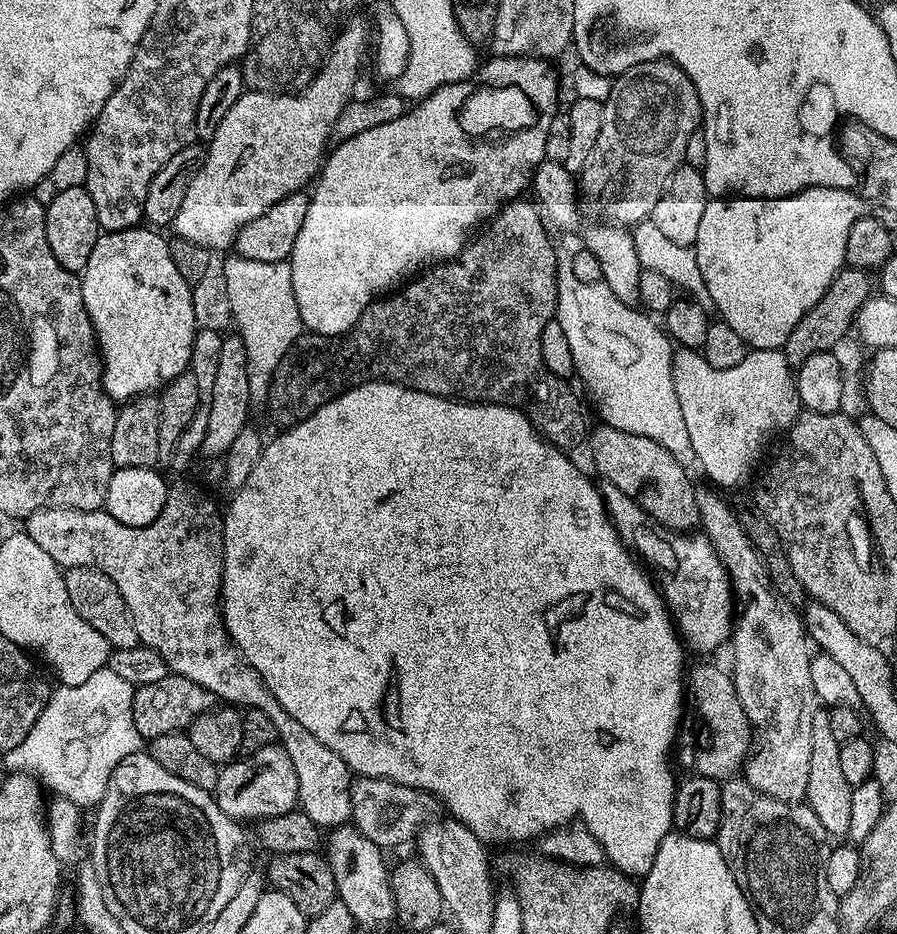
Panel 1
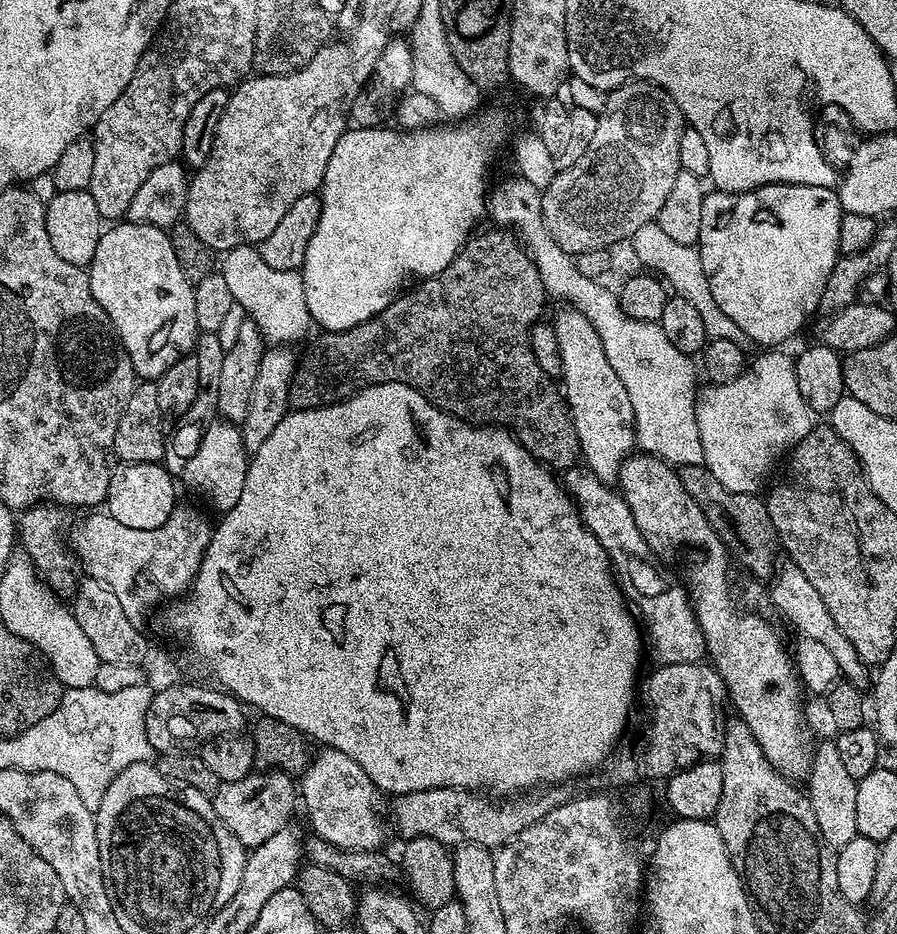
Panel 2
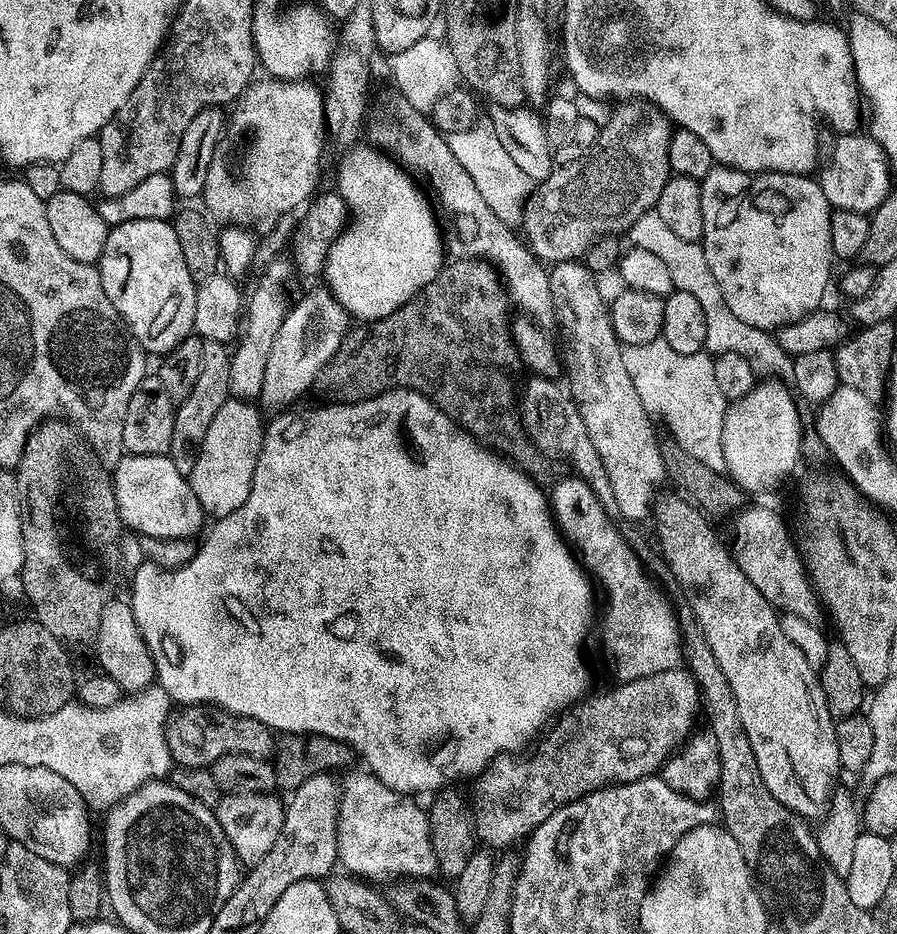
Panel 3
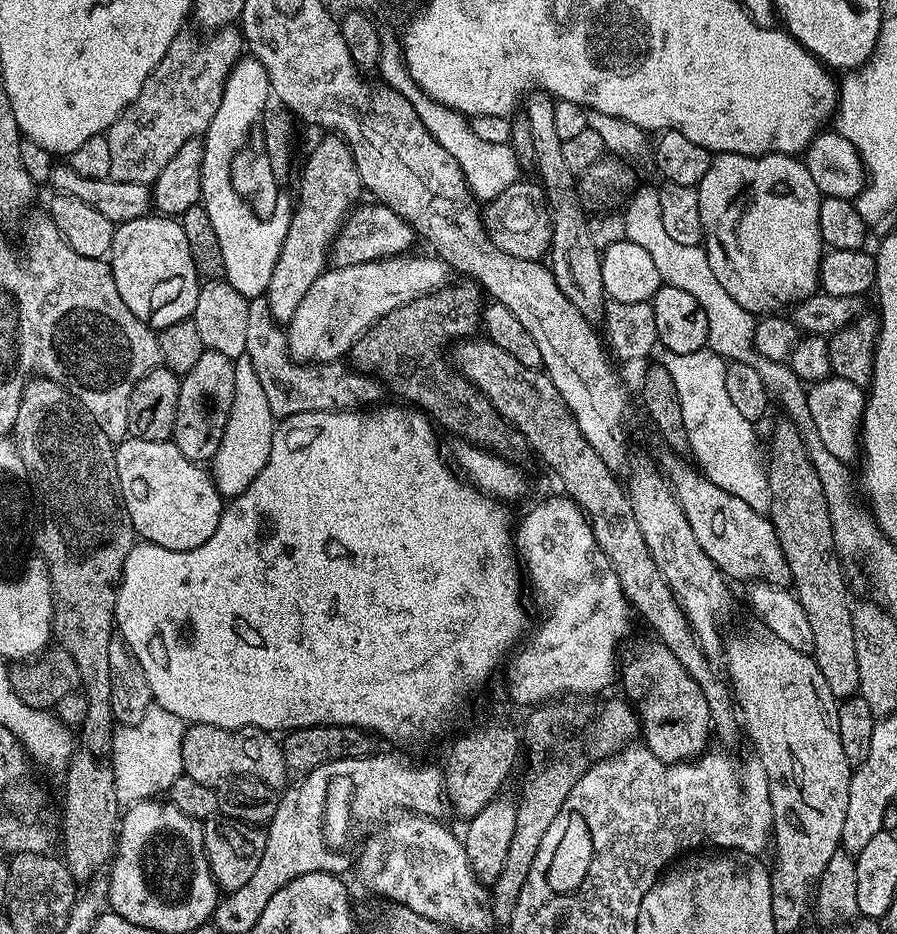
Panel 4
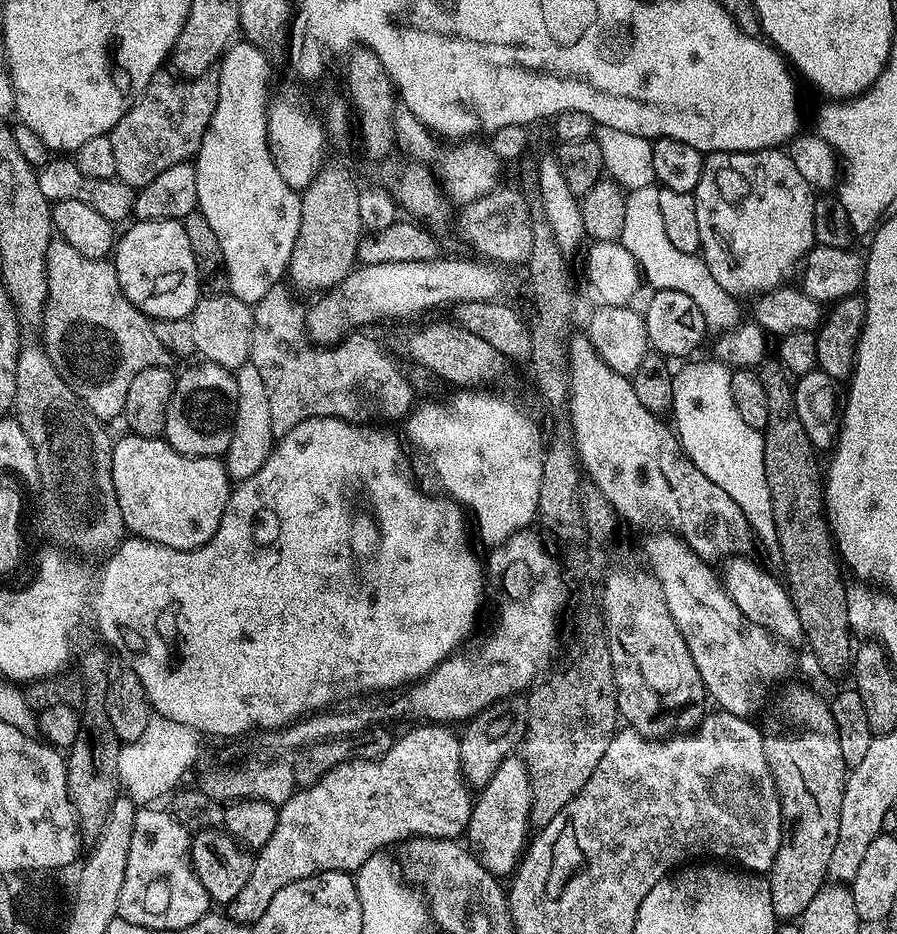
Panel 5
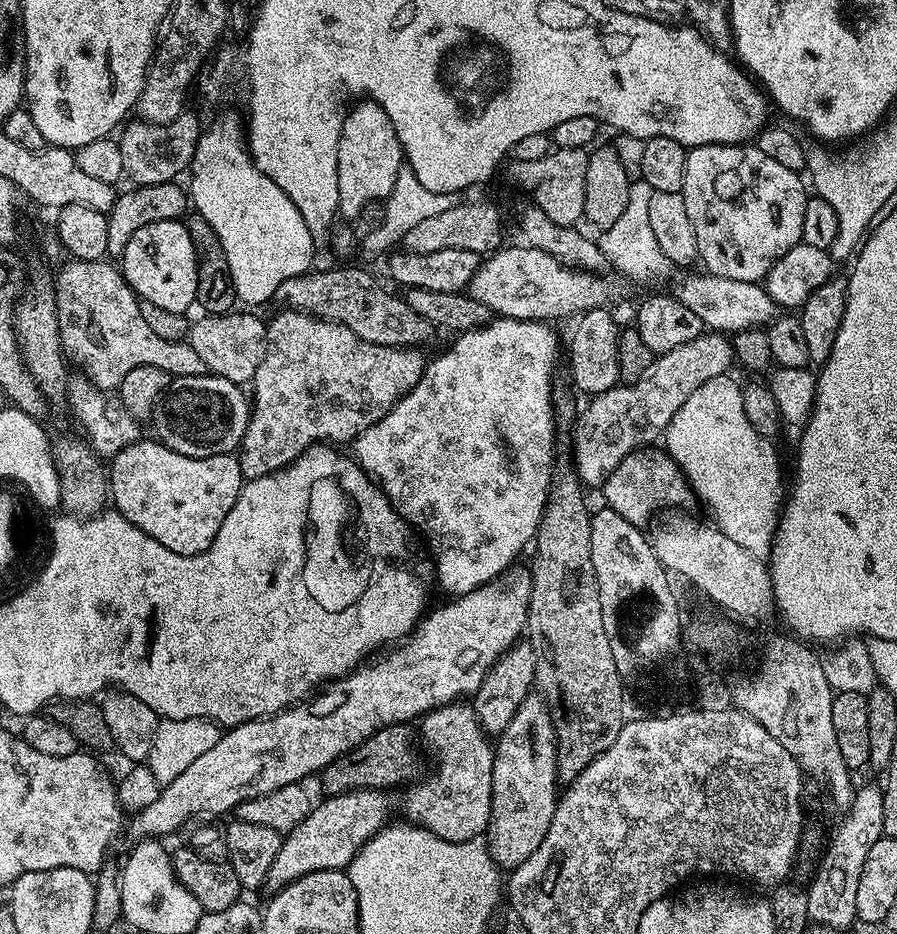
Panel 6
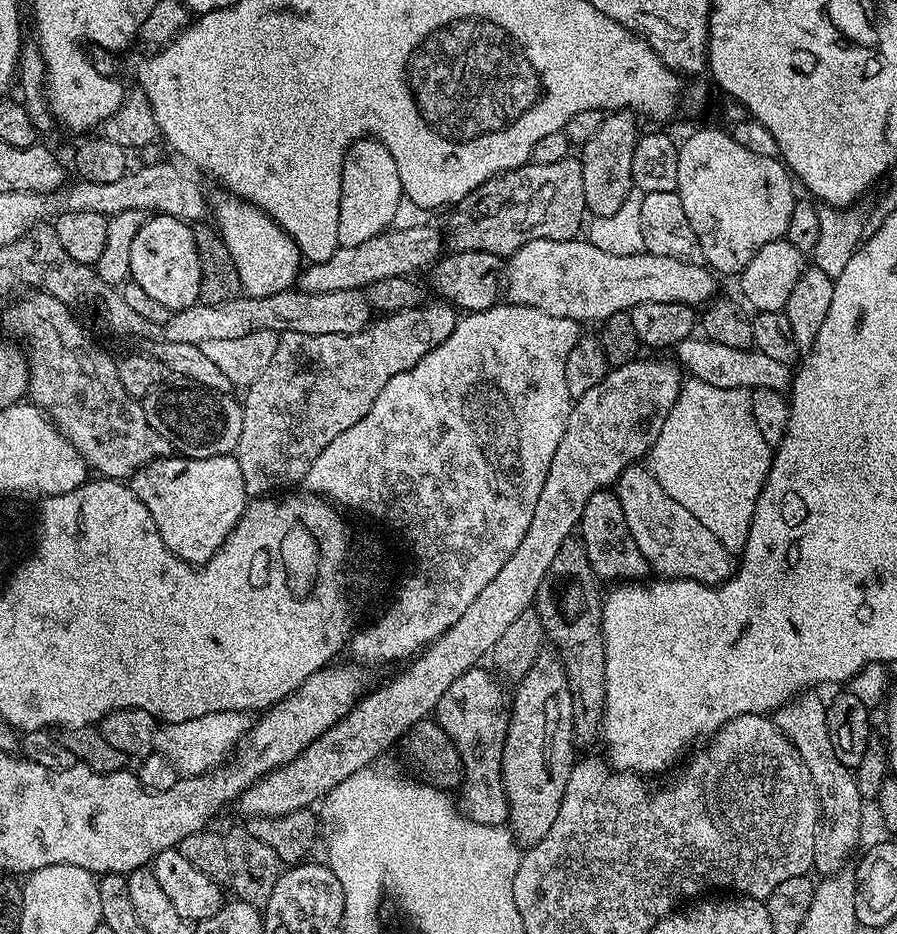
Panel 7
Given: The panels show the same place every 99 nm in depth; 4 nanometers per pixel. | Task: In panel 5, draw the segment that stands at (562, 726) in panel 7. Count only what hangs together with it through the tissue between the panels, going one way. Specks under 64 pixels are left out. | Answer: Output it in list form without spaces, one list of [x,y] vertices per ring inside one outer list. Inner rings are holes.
[[[509,755],[494,772],[494,777],[482,787],[473,803],[466,842],[472,855],[483,868],[497,878],[511,875],[526,850],[531,829],[532,780],[524,760]]]

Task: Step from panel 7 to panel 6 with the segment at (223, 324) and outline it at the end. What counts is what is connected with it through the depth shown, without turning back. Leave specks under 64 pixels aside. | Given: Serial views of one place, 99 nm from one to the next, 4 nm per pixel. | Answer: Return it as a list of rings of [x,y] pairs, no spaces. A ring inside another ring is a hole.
[[[334,266],[328,272],[309,270],[282,282],[277,288],[274,300],[275,303],[280,303],[281,309],[308,312],[312,316],[317,316],[319,320],[330,320],[334,324],[344,324],[348,331],[358,334],[358,338],[378,346],[415,348],[424,346],[424,343],[434,335],[432,324],[426,322],[426,318],[422,318],[422,314],[414,314],[414,310],[410,310],[410,306],[404,301],[403,295],[397,294],[395,296],[394,293],[387,292],[364,268]]]

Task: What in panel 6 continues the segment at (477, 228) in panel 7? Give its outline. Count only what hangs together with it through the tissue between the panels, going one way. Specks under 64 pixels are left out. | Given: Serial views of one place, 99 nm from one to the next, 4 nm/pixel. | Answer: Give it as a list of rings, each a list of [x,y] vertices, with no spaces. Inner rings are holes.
[[[556,148],[534,162],[515,161],[511,166],[512,180],[529,192],[535,205],[545,211],[550,222],[562,227],[573,227],[581,223],[584,215],[586,194],[586,166],[588,152],[583,148]]]

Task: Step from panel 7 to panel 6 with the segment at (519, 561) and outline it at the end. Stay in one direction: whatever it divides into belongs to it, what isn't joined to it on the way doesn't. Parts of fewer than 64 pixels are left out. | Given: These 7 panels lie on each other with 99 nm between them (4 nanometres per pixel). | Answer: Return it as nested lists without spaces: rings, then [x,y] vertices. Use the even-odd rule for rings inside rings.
[[[705,331],[699,336],[695,336],[690,342],[682,342],[682,346],[674,346],[674,350],[661,352],[653,359],[648,368],[641,376],[629,379],[627,382],[617,383],[616,387],[597,392],[591,397],[592,400],[584,409],[579,409],[574,420],[574,431],[572,436],[572,452],[576,455],[574,467],[576,475],[580,479],[581,485],[596,484],[603,485],[614,469],[632,452],[647,449],[649,446],[661,439],[667,432],[674,414],[702,386],[702,382],[710,382],[710,378],[718,378],[729,371],[728,367],[733,367],[734,357],[732,354],[732,341],[727,335]]]

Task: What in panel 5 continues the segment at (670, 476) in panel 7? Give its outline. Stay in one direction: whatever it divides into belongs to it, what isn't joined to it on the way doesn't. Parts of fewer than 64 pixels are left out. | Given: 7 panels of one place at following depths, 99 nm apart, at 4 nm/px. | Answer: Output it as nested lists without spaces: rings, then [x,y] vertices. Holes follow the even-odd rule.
[[[709,360],[688,366],[675,373],[672,381],[672,406],[670,415],[676,419],[674,431],[684,452],[740,508],[743,523],[752,527],[760,548],[764,551],[763,563],[769,569],[781,567],[778,530],[774,526],[774,506],[770,502],[770,486],[766,486],[764,465],[764,438],[761,429],[746,426],[730,398],[730,378],[733,369],[727,364]]]

